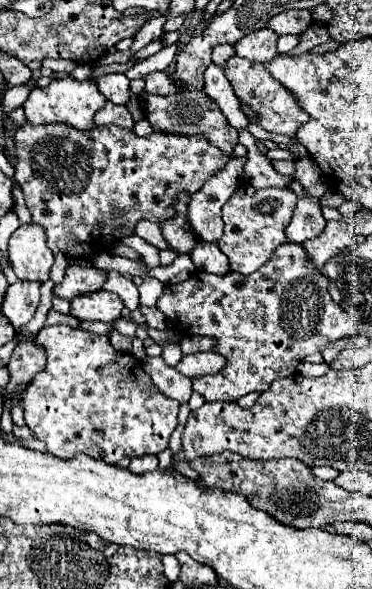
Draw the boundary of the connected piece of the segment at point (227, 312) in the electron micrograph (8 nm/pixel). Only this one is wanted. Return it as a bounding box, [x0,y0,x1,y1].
[156,243,356,403]

